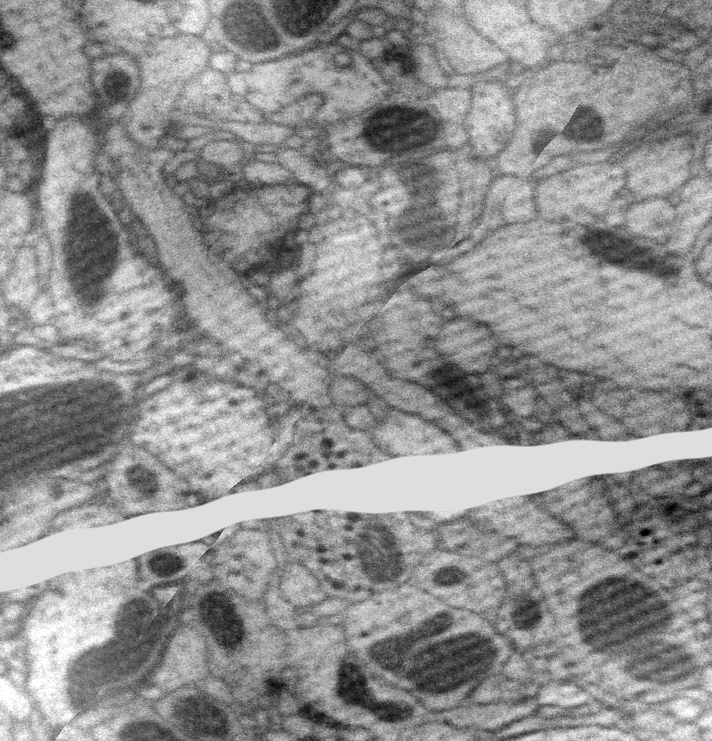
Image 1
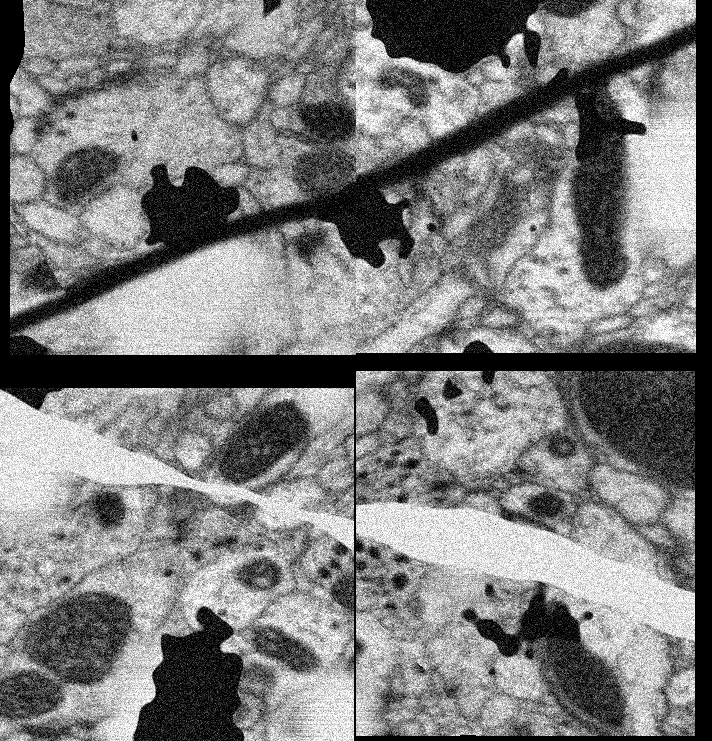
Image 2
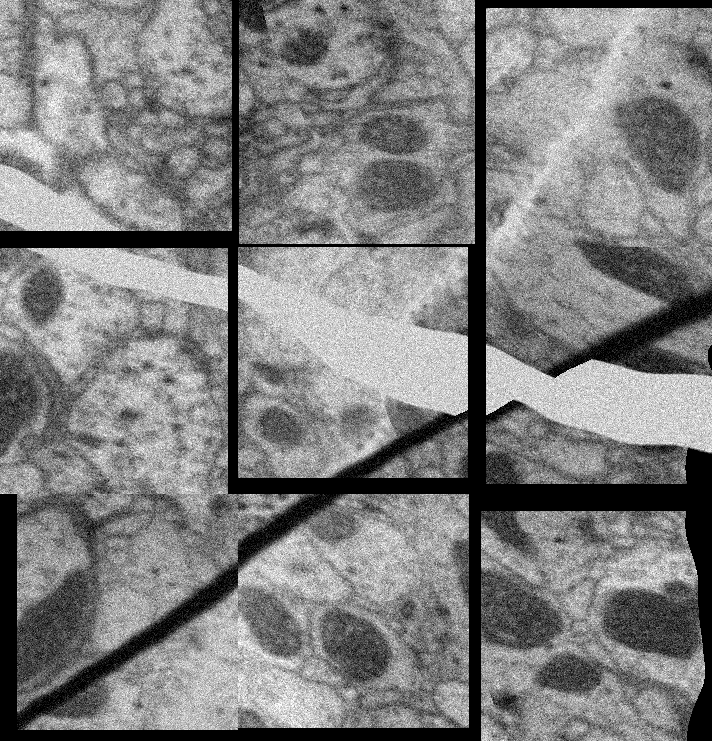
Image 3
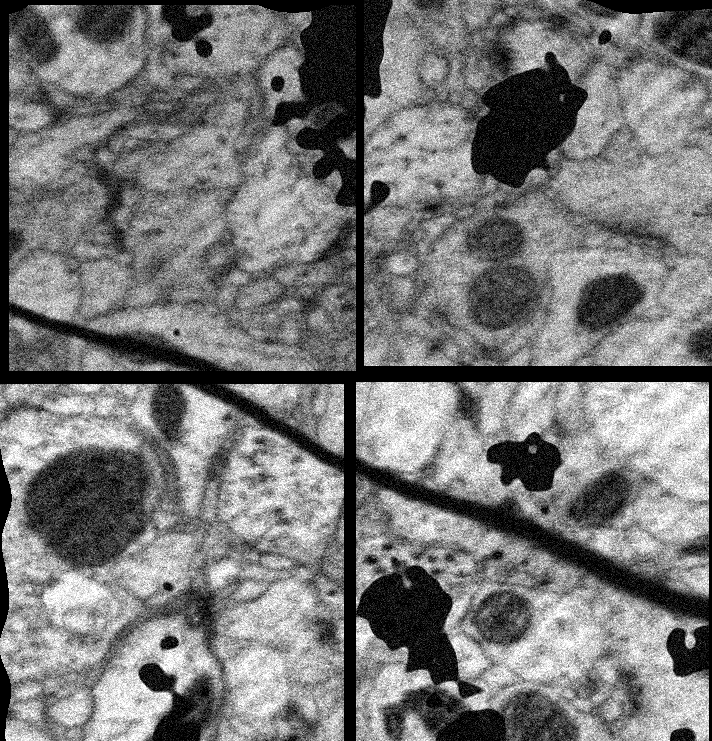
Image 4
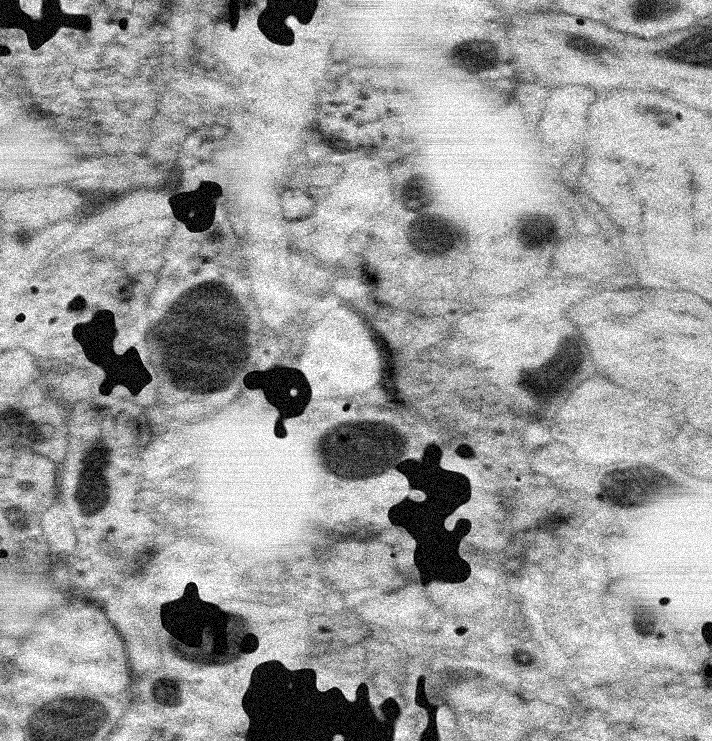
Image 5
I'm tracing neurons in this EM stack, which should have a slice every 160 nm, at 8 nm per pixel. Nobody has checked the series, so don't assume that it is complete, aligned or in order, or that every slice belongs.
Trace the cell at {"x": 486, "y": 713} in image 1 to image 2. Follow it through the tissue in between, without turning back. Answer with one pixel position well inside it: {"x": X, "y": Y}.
{"x": 248, "y": 740}

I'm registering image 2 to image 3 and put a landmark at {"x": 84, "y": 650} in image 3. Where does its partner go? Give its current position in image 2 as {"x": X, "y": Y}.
{"x": 544, "y": 697}

